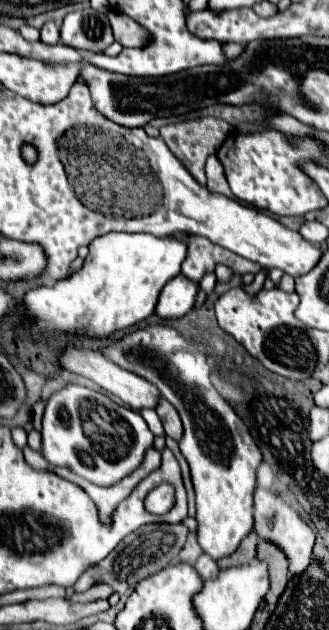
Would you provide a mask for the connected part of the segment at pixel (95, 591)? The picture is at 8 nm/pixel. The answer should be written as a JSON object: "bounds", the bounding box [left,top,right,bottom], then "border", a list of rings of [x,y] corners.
{"bounds":[69,584,113,602],"border":[[[95,584],[91,586],[87,592],[81,592],[81,594],[73,594],[69,596],[69,600],[73,602],[93,602],[93,600],[107,600],[109,596],[113,594],[113,588],[107,586],[107,584]]]}

